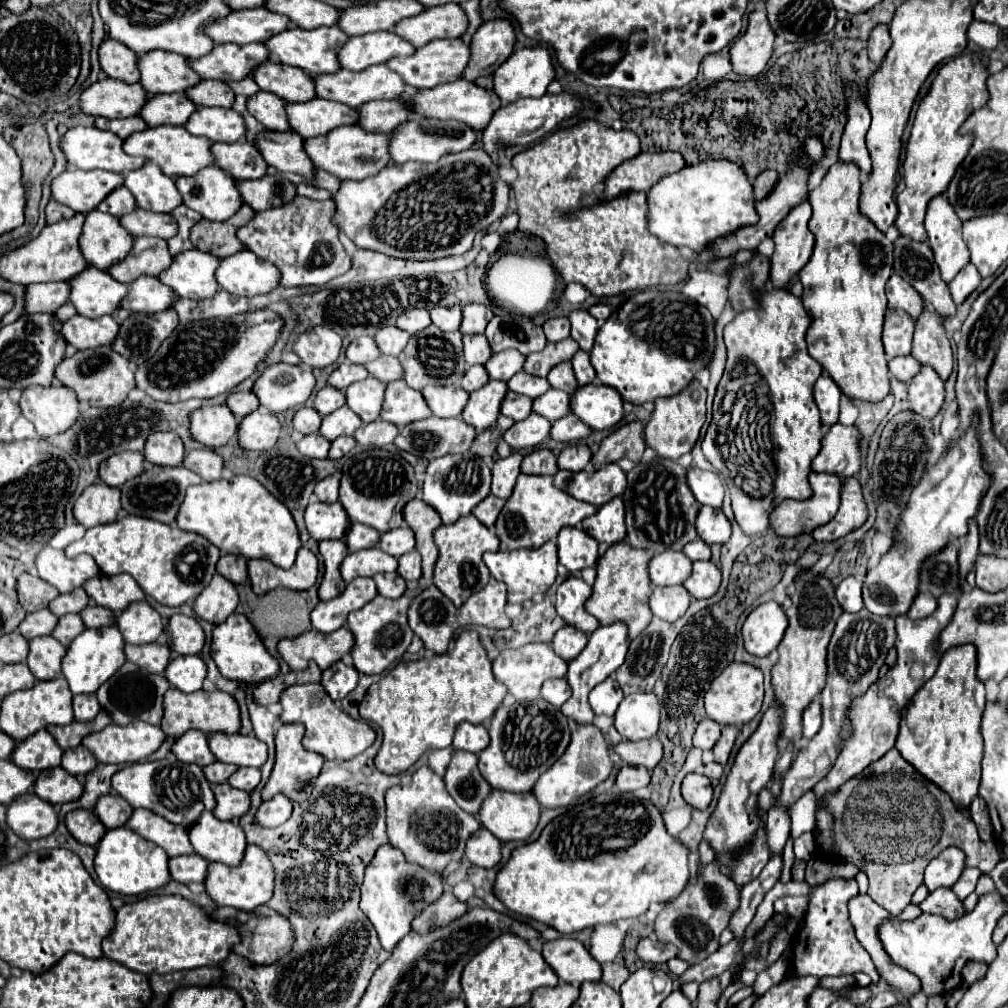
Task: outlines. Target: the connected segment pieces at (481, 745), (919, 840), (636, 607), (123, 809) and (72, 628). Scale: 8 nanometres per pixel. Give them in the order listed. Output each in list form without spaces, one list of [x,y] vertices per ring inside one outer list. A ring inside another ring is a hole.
[[[462,722],[456,728],[454,734],[454,744],[452,748],[456,750],[468,750],[468,752],[482,752],[486,746],[490,744],[490,734],[482,724],[470,724],[470,722]]]
[[[896,748],[870,764],[860,776],[842,784],[834,796],[826,796],[826,808],[830,808],[830,814],[834,816],[834,846],[838,860],[852,862],[862,872],[866,872],[870,880],[868,896],[892,916],[902,914],[902,910],[910,904],[914,890],[924,882],[924,870],[928,862],[936,858],[944,848],[962,848],[966,852],[966,866],[976,866],[984,874],[988,874],[1000,862],[996,846],[982,842],[978,838],[974,822],[964,812],[960,812],[960,808],[950,800],[946,792],[942,792],[934,782],[926,780],[916,768],[912,768]]]
[[[612,544],[596,564],[598,576],[592,586],[592,596],[586,600],[586,612],[598,618],[600,626],[624,622],[628,626],[628,636],[634,640],[652,620],[652,612],[648,608],[648,598],[652,592],[646,564],[654,556],[654,552],[638,550],[628,544]]]
[[[100,796],[96,806],[94,806],[94,814],[102,820],[102,824],[106,828],[118,828],[124,826],[126,820],[132,814],[132,806],[122,798],[122,796]]]
[[[66,614],[66,616],[60,616],[60,618],[58,618],[58,624],[56,624],[52,636],[54,636],[60,644],[68,646],[82,630],[84,630],[82,618],[80,618],[78,614]]]

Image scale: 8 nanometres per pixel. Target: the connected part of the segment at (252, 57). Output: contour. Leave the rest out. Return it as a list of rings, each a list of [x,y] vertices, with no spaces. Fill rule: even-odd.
[[[214,44],[212,52],[202,56],[202,60],[188,60],[190,68],[202,78],[234,82],[250,76],[252,68],[266,60],[270,54],[264,44]]]

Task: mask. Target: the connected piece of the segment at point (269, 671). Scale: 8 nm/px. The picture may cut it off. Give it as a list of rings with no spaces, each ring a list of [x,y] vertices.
[[[230,614],[226,622],[222,622],[214,628],[214,632],[212,632],[212,652],[210,654],[212,654],[212,660],[216,662],[216,666],[218,666],[218,670],[224,678],[240,680],[240,682],[246,682],[246,684],[248,682],[258,684],[266,678],[276,676],[278,670],[280,670],[278,660],[268,654],[260,636],[256,634],[254,626],[242,614]]]

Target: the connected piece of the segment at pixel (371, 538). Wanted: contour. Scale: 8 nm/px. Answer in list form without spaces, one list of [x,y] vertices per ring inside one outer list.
[[[352,524],[350,532],[346,534],[346,544],[350,552],[372,548],[378,544],[378,540],[380,540],[380,532],[366,524]]]

